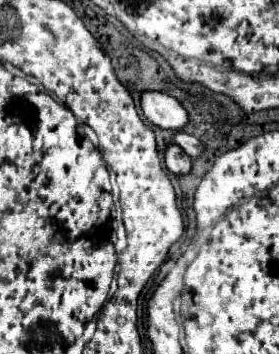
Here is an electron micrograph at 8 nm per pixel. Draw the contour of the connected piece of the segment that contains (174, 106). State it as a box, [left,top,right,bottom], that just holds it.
[140,90,188,130]

